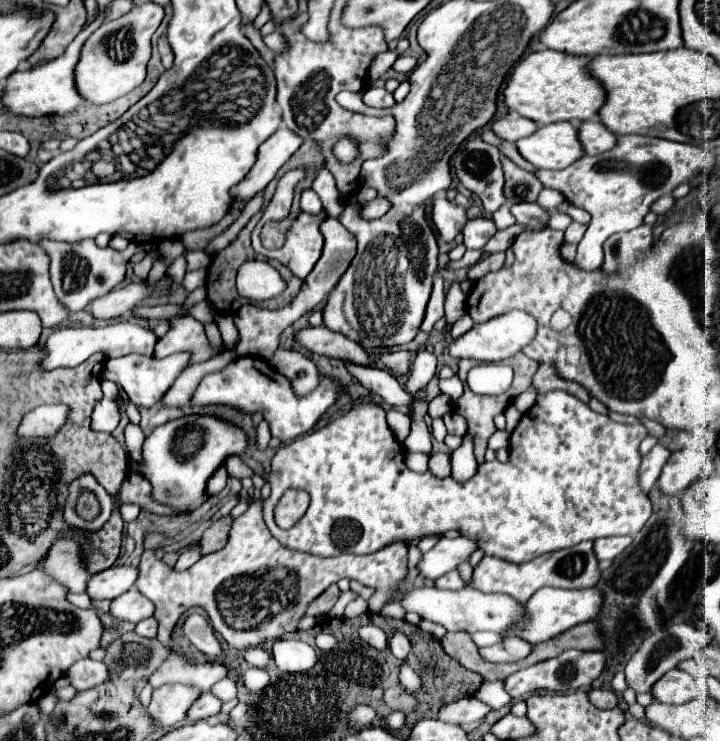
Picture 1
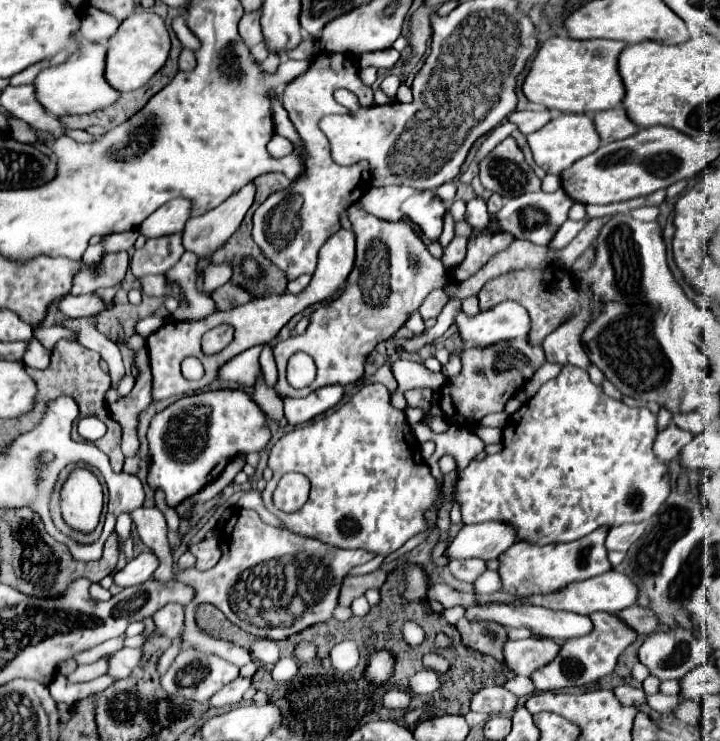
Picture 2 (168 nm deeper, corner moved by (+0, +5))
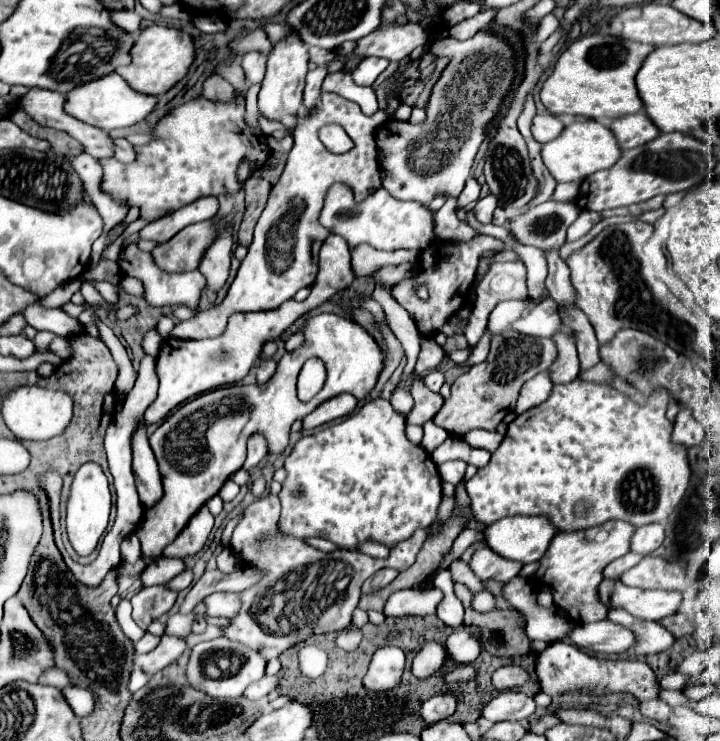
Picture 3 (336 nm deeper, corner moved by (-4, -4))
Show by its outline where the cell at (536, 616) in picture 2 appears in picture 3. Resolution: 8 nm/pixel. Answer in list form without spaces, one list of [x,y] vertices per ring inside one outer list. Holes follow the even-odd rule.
[[[608,620],[590,624],[574,622],[572,630],[566,634],[566,640],[580,650],[588,650],[594,654],[622,654],[632,646],[634,634],[628,628],[622,628]]]

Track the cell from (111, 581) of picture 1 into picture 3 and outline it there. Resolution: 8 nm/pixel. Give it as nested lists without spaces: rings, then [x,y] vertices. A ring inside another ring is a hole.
[[[158,556],[156,560],[152,560],[142,576],[140,582],[142,586],[156,586],[156,584],[168,584],[168,580],[172,580],[174,576],[178,576],[184,570],[184,562],[178,558],[166,558],[166,556]]]

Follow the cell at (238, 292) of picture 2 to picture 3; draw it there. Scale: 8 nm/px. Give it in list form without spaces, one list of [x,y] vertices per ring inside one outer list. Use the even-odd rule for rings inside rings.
[[[320,92],[316,108],[300,110],[296,114],[296,126],[292,132],[294,146],[288,154],[286,168],[270,192],[268,204],[254,228],[252,248],[248,248],[248,254],[242,260],[226,298],[218,306],[214,304],[206,310],[200,310],[194,318],[176,324],[170,336],[184,340],[220,336],[226,328],[230,314],[278,308],[282,302],[290,300],[300,288],[312,286],[318,274],[318,252],[324,240],[330,236],[318,220],[324,208],[328,188],[336,182],[346,184],[354,192],[354,200],[362,202],[382,186],[374,146],[374,128],[384,124],[386,120],[386,110],[378,110],[376,114],[366,116],[358,104],[332,92]],[[330,122],[340,124],[354,140],[356,148],[352,152],[346,152],[342,156],[332,154],[318,140],[318,128]]]

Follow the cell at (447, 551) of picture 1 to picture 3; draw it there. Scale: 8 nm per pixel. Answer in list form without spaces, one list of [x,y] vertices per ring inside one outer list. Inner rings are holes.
[[[512,516],[484,528],[484,544],[506,560],[530,564],[542,558],[556,528],[546,516]]]

